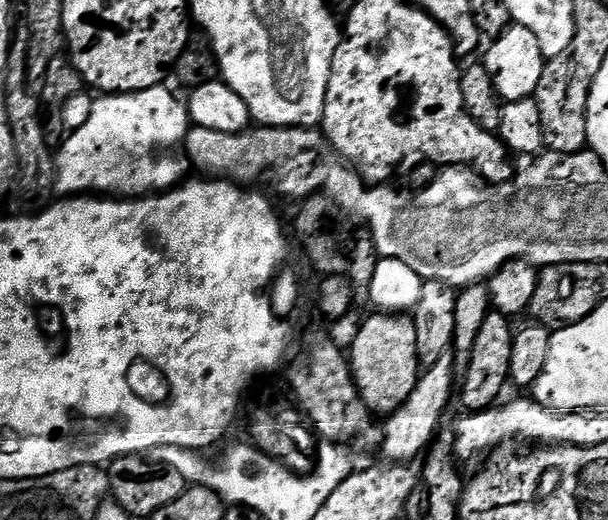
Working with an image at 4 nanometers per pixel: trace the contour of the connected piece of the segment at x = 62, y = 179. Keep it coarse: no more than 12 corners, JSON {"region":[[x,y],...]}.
{"region":[[168,86],[105,93],[55,151],[61,197],[182,182],[191,120]]}

